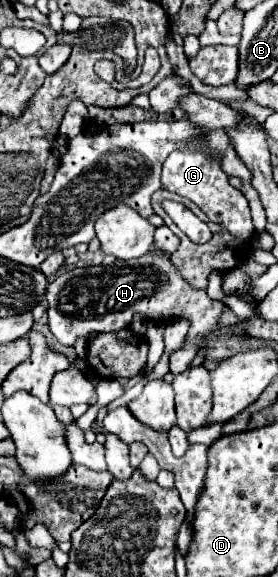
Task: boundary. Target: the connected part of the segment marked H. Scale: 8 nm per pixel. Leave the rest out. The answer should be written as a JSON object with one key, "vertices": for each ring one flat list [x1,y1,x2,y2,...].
{"vertices":[[148,252,142,258,134,260,116,260,110,266,90,266,74,268,52,280,46,288,48,300,48,326,50,332,64,346,74,346,80,336,90,332,118,332,128,328,132,316,140,312,144,318,154,322,170,322,174,318,188,318,190,333,185,347,170,356,170,372,180,374,188,368,196,356,198,342,212,330,218,330,218,320,224,310,224,304,210,300,204,290,194,290,172,266,170,256,162,252]]}

